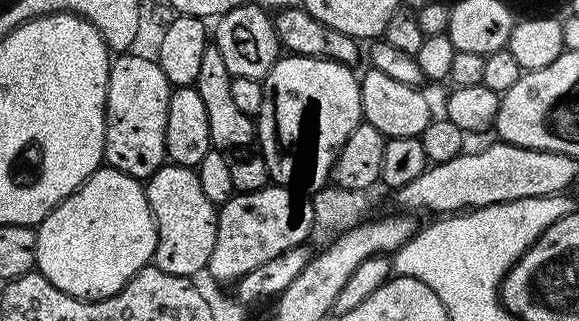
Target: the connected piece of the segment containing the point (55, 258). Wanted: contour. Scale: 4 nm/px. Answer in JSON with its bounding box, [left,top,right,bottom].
[35,168,156,300]

